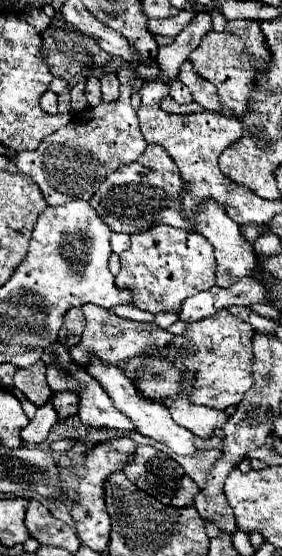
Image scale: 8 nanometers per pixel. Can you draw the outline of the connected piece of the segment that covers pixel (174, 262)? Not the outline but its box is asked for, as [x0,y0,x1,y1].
[115,225,215,313]

